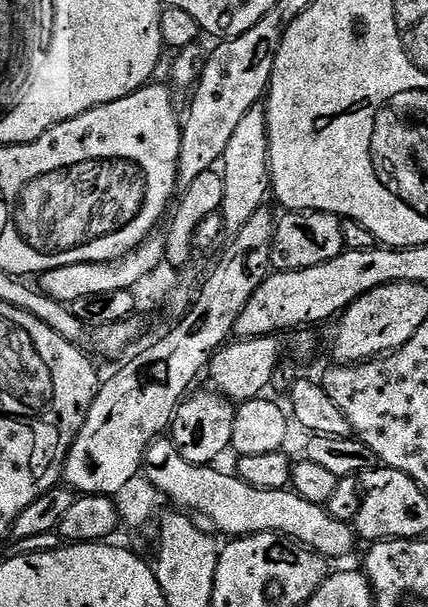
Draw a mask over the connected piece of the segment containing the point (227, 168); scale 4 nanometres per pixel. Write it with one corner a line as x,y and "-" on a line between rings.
256,106
249,110
249,114
245,114
245,118
241,118
237,130
233,130
233,138
229,138
229,146
225,146
225,154
221,161
221,175
225,182
225,198
221,211
223,213
223,227
228,233
239,232
241,226
245,226
245,222
249,222
249,218
253,218
253,214
257,214
257,210
268,203
266,200
267,196
269,200
271,187
271,167
267,161
268,154
267,113
262,107

